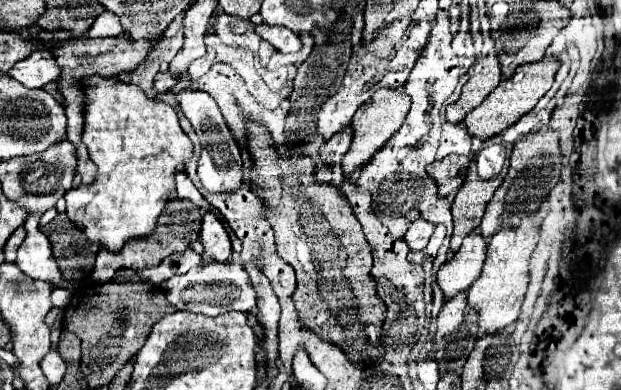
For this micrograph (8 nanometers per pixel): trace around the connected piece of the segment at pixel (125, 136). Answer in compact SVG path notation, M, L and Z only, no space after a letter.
M83 77L79 79L81 83L81 89L83 89L83 95L85 95L85 105L83 105L83 119L85 119L85 125L83 125L83 143L87 145L89 149L89 157L91 161L97 165L97 179L93 185L79 185L77 189L70 189L65 193L65 199L67 199L67 215L69 219L85 231L87 239L91 243L99 243L99 245L105 245L109 251L119 251L127 239L131 237L147 237L149 233L153 233L153 227L157 223L157 217L161 213L161 209L167 205L167 201L173 197L175 193L175 171L177 167L185 165L191 157L193 157L193 143L191 139L183 133L183 129L179 127L179 119L177 119L177 113L171 105L163 103L163 101L157 101L157 99L151 99L147 97L137 85L131 85L131 83L123 83L115 77Z

